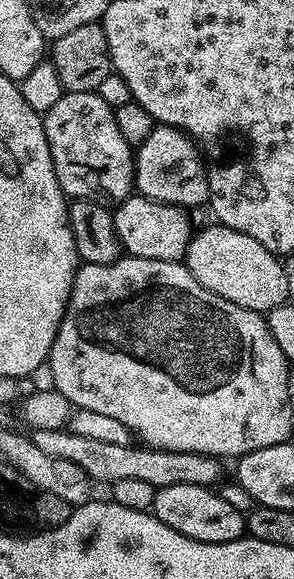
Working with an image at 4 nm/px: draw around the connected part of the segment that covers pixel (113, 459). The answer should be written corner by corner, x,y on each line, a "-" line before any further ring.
74,429
36,430
33,438
42,452
47,453
49,457
73,461
82,467
96,484
110,485
138,477
140,481
145,481
156,489
169,485
201,485
212,488
224,478
223,467
219,464
222,462
214,455
188,451
162,451
158,447
148,445
109,445
109,441
93,441
89,437
81,437

